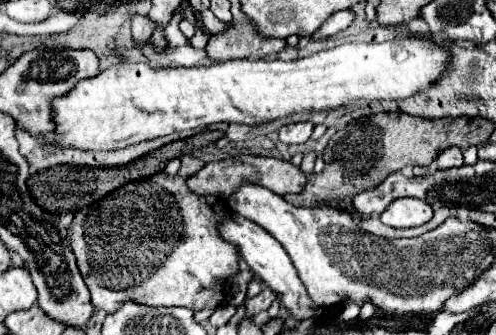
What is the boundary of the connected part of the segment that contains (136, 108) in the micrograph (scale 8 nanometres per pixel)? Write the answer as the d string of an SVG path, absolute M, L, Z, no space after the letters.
M417 38L393 40L383 44L341 44L331 50L311 54L301 60L229 60L223 64L207 64L195 68L153 68L149 64L117 64L93 78L81 80L71 92L59 96L51 104L51 120L55 124L53 138L47 146L75 150L119 150L131 144L167 136L189 128L205 128L215 122L263 124L293 112L331 110L353 100L399 100L407 98L427 84L435 82L445 70L447 52Z

